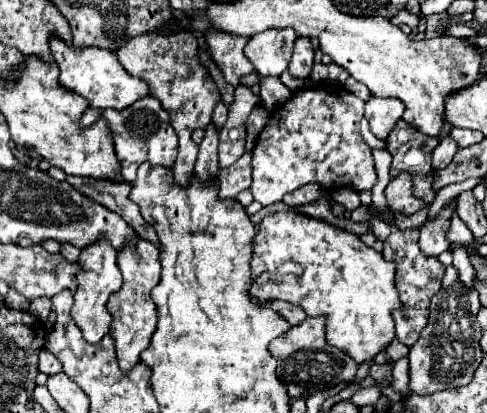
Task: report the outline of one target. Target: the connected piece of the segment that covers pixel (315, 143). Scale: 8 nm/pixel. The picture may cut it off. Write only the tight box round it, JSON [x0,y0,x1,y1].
[252,87,376,205]

